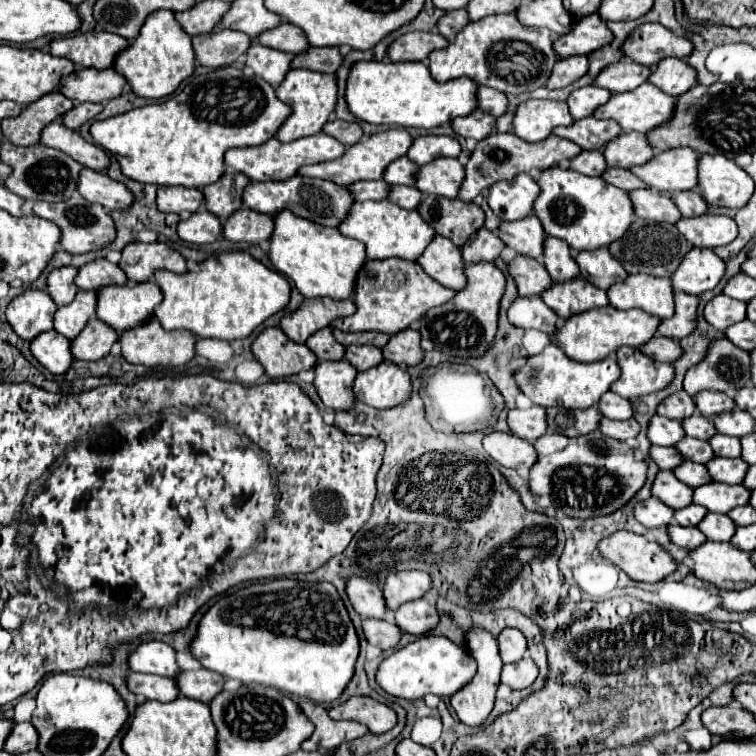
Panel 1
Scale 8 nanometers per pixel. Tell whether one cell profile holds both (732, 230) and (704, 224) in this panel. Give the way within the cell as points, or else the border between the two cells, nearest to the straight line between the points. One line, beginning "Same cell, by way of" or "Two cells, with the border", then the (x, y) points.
Same cell, by way of (719, 228)

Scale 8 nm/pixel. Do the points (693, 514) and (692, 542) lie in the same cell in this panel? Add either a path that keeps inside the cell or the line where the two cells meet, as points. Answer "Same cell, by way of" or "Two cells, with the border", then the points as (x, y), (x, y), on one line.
Two cells, with the border (674, 521), (678, 525), (681, 525), (682, 527), (698, 526)

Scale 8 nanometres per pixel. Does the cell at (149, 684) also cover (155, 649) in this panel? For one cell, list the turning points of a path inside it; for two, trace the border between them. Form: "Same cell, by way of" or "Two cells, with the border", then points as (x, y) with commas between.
Two cells, with the border (131, 670), (133, 672), (138, 673), (161, 675), (165, 678), (176, 678)

